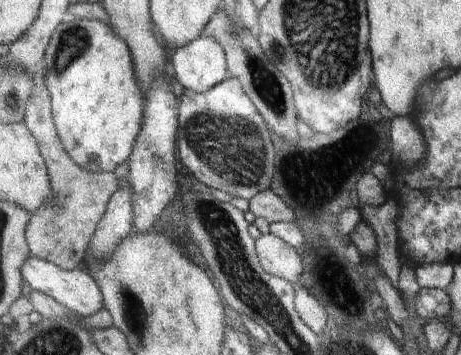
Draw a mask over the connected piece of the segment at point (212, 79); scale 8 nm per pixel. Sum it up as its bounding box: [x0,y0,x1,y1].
[169,36,231,93]

